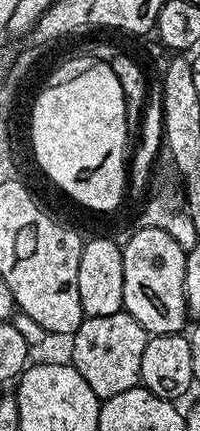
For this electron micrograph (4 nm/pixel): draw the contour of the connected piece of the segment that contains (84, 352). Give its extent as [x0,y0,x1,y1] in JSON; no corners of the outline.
[72,311,150,399]

